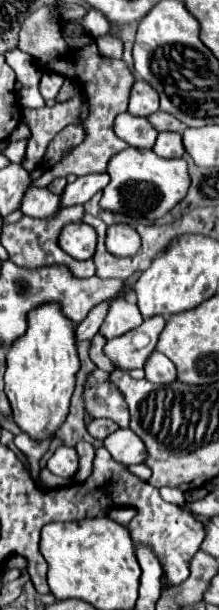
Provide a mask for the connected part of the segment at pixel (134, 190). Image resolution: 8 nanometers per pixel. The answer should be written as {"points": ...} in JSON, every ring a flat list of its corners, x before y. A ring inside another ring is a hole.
{"points":[[128,147,116,153,108,163,110,183,100,199,100,209,110,213,122,213,130,219,152,225,164,217,176,203,180,203,190,187,186,159,162,159,152,149]]}

